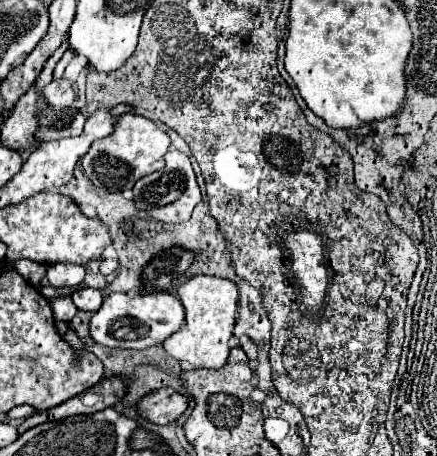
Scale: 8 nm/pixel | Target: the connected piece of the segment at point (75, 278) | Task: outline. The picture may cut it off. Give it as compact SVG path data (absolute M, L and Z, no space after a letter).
M52 263L46 265L46 279L54 287L72 287L84 281L84 265L74 263Z

